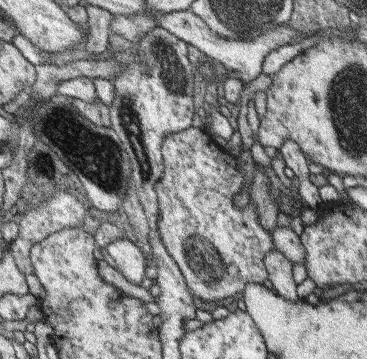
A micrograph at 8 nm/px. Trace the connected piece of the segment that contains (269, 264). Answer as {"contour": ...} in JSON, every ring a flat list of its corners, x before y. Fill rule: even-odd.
{"contour":[[272,250,264,255,263,263,267,272,268,282,272,284,272,291,292,302,296,297,296,283,292,280,292,262,288,262,278,250]]}

